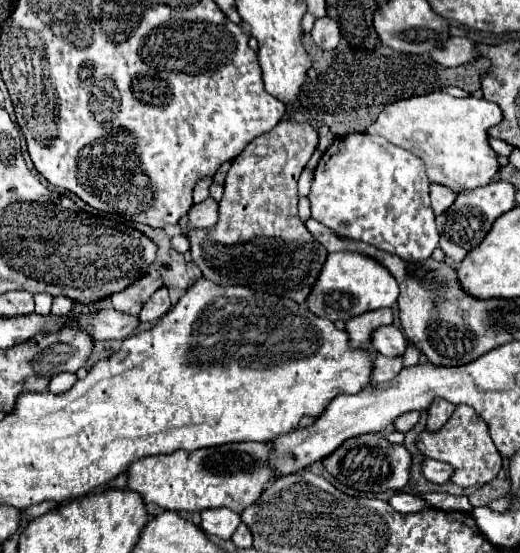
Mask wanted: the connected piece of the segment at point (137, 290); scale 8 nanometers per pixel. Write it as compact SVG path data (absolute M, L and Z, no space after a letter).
M142 275L142 279L136 279L130 287L126 287L126 291L110 297L112 307L116 311L124 311L124 313L130 313L130 315L138 315L140 309L142 309L142 305L162 285L164 285L164 281L160 277L156 279L152 275Z

